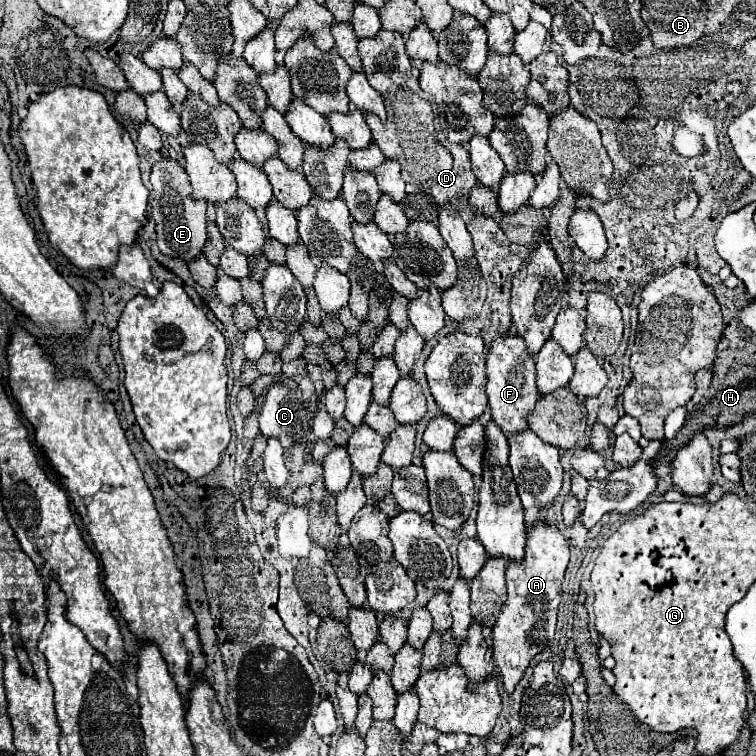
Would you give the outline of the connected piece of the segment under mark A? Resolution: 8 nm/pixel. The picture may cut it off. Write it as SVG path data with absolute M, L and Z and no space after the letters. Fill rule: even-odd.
M538 520L536 526L528 528L524 562L520 566L512 566L510 562L506 568L508 600L498 616L496 626L492 628L492 658L498 668L502 688L510 696L514 694L514 688L522 680L532 658L546 650L554 640L556 614L562 594L560 586L568 558L568 542L560 530Z

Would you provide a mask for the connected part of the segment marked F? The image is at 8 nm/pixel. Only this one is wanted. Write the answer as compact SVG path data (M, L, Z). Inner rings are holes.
M502 336L494 342L492 348L486 350L486 394L488 406L492 412L492 420L500 426L500 430L510 438L528 428L528 414L534 410L538 400L536 388L536 370L534 358L526 352L524 340L518 336Z

